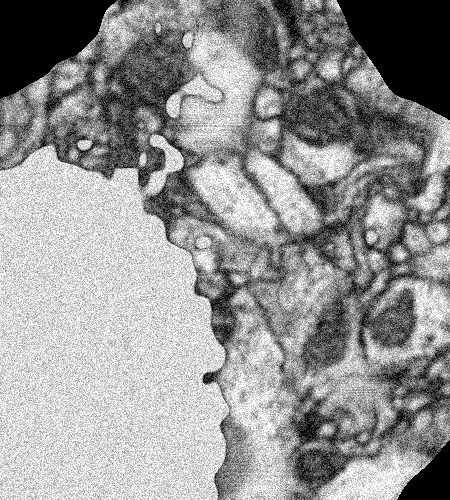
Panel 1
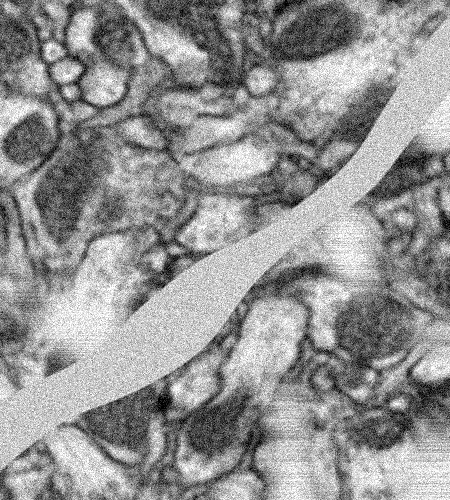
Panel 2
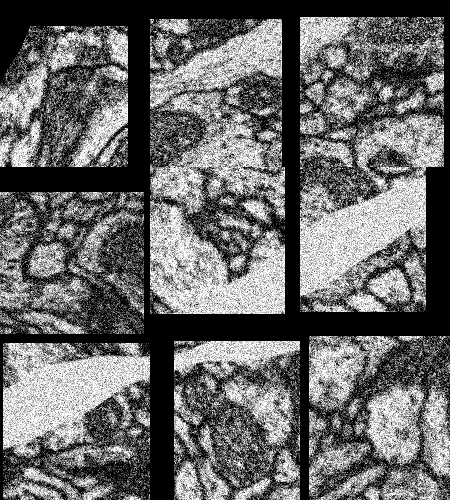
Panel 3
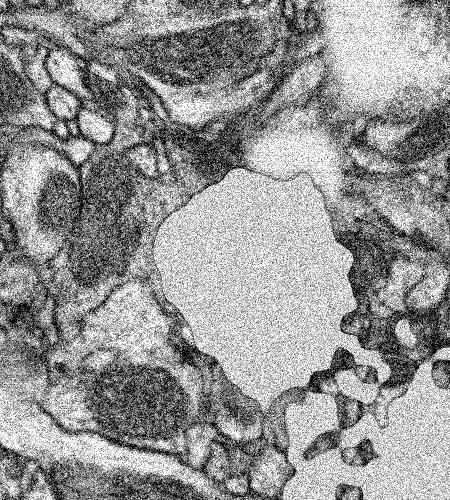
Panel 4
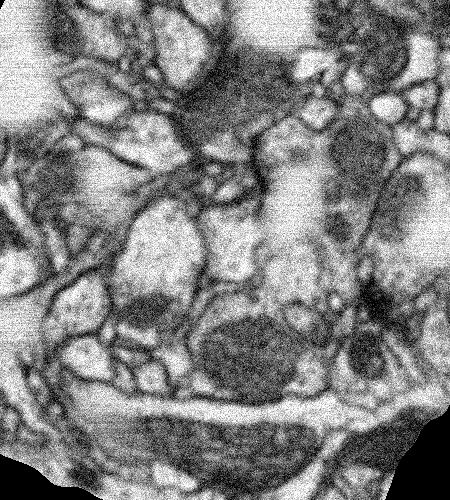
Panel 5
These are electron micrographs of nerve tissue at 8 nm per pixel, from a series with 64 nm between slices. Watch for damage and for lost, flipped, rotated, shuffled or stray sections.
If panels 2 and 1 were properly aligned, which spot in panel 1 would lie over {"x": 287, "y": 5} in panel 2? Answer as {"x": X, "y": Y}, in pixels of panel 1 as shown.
{"x": 289, "y": 22}

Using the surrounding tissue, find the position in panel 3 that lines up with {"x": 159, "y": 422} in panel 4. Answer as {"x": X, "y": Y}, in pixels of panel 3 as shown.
{"x": 121, "y": 160}

